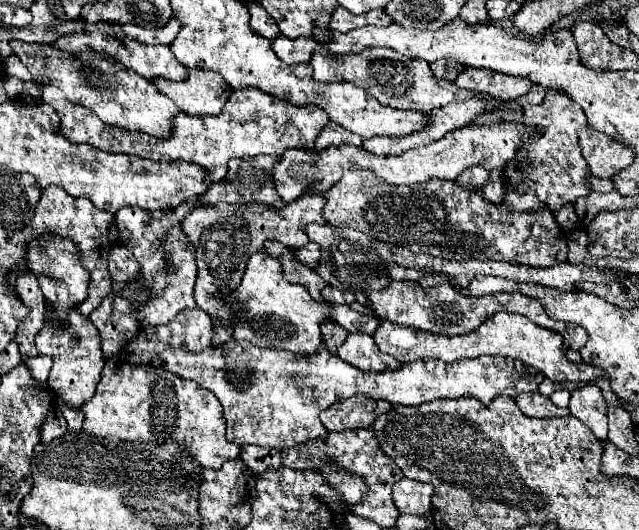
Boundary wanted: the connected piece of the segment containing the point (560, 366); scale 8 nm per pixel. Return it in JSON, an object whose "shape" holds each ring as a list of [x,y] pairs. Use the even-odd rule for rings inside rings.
{"shape":[[[498,312],[476,330],[468,334],[460,334],[460,336],[442,336],[442,334],[426,332],[426,330],[422,332],[416,328],[398,326],[388,320],[380,320],[378,330],[374,332],[374,340],[380,352],[390,354],[400,362],[412,362],[418,358],[440,358],[444,362],[454,362],[460,358],[478,358],[482,354],[500,354],[500,356],[508,356],[508,358],[534,366],[536,370],[540,370],[544,376],[548,376],[554,382],[590,382],[608,376],[602,368],[590,366],[584,362],[580,364],[570,362],[562,348],[564,338],[558,332],[542,328],[534,324],[530,318],[522,314],[512,314],[512,312]]]}

